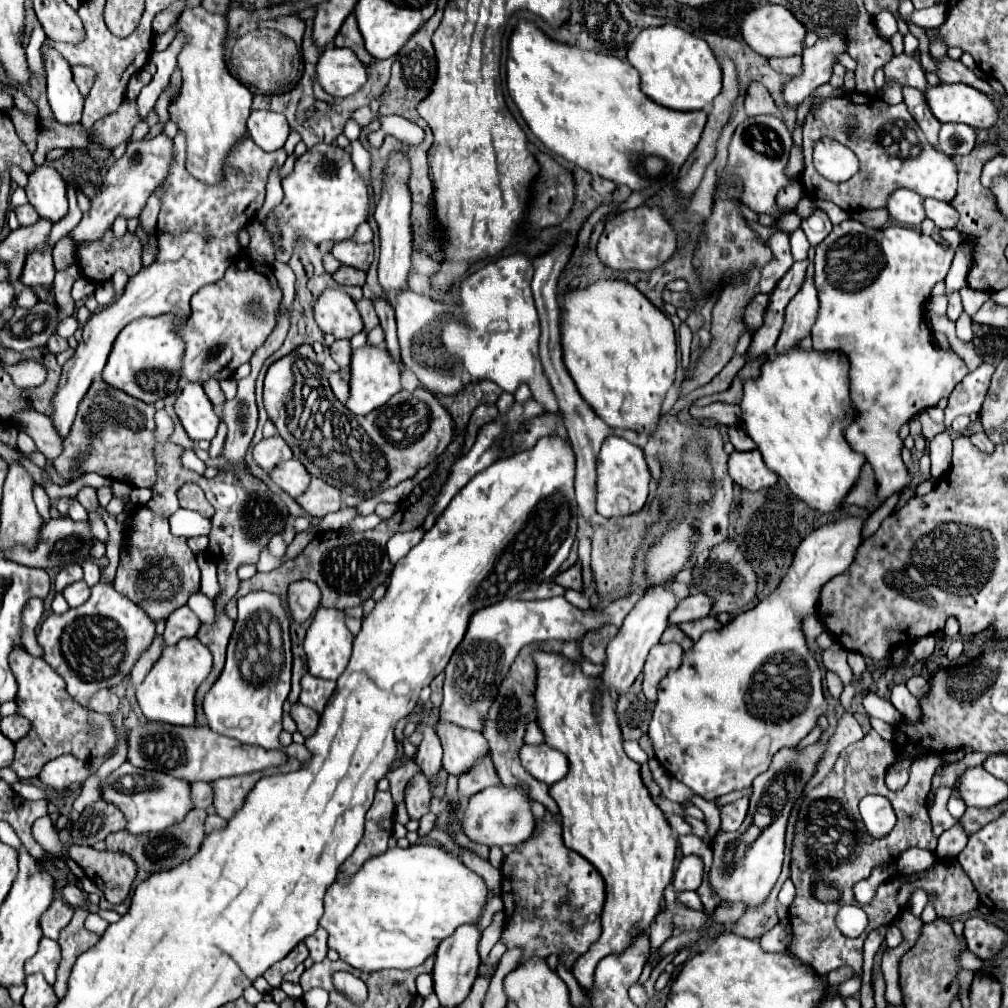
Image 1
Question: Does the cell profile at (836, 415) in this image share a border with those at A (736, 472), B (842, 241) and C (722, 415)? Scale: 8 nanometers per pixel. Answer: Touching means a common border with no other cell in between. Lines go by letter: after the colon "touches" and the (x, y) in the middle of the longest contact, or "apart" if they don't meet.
A: touches (766, 465)
B: touches (849, 397)
C: touches (740, 414)

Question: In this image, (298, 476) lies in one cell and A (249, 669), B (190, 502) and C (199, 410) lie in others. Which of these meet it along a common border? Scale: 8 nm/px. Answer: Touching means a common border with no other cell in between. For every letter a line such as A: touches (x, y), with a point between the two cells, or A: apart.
A: apart
B: apart
C: apart

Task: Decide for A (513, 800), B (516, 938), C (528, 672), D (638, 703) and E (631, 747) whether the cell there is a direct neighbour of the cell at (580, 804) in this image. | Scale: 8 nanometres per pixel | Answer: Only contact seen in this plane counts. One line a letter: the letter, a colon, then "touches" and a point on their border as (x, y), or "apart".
A: apart
B: touches (604, 888)
C: touches (535, 675)
D: touches (617, 720)
E: touches (628, 755)

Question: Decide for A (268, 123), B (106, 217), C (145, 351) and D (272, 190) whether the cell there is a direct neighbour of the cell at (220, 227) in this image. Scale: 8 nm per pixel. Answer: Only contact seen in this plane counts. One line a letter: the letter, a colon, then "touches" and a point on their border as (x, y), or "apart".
A: touches (261, 147)
B: touches (168, 167)
C: touches (141, 318)
D: touches (268, 177)

